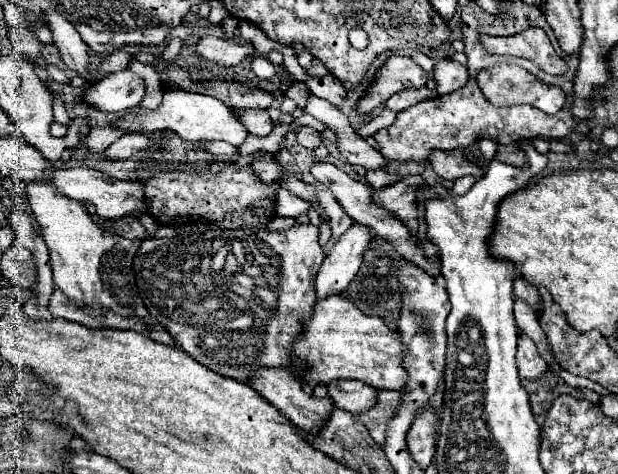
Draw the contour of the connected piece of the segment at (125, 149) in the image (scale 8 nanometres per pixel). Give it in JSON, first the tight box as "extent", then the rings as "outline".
{"extent":[105,133,151,161],"outline":[[[127,133],[119,141],[115,141],[113,145],[109,145],[105,149],[105,155],[107,155],[107,159],[117,161],[117,159],[127,159],[133,153],[143,151],[143,149],[149,149],[149,147],[151,147],[151,137],[149,135],[143,135],[143,133]]]}

